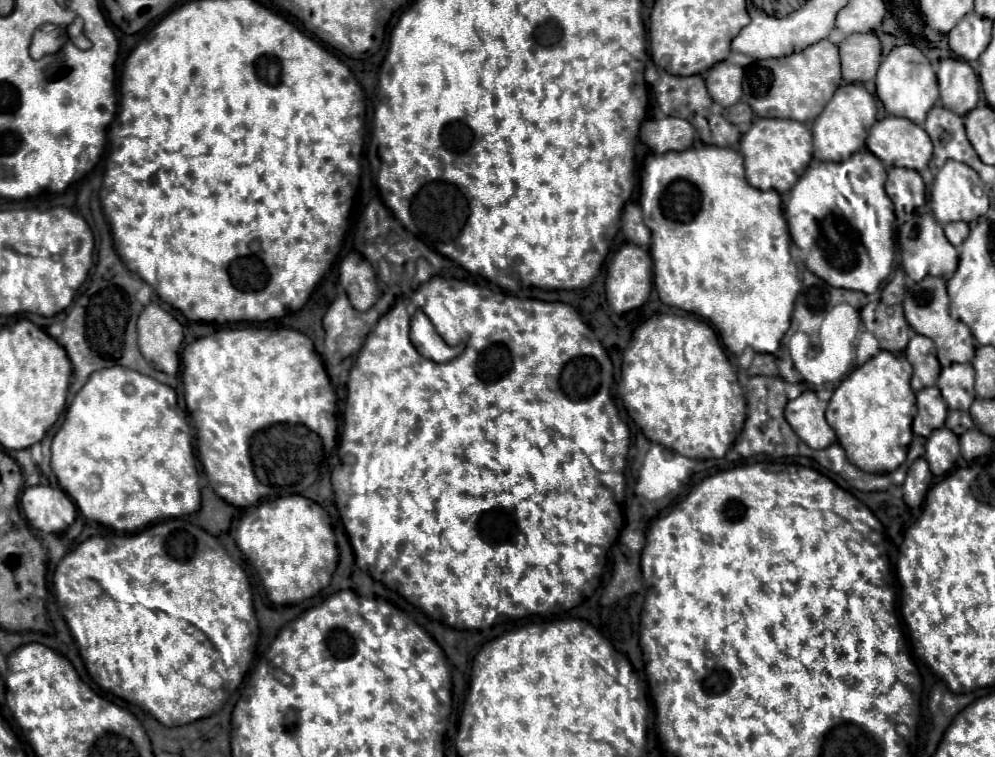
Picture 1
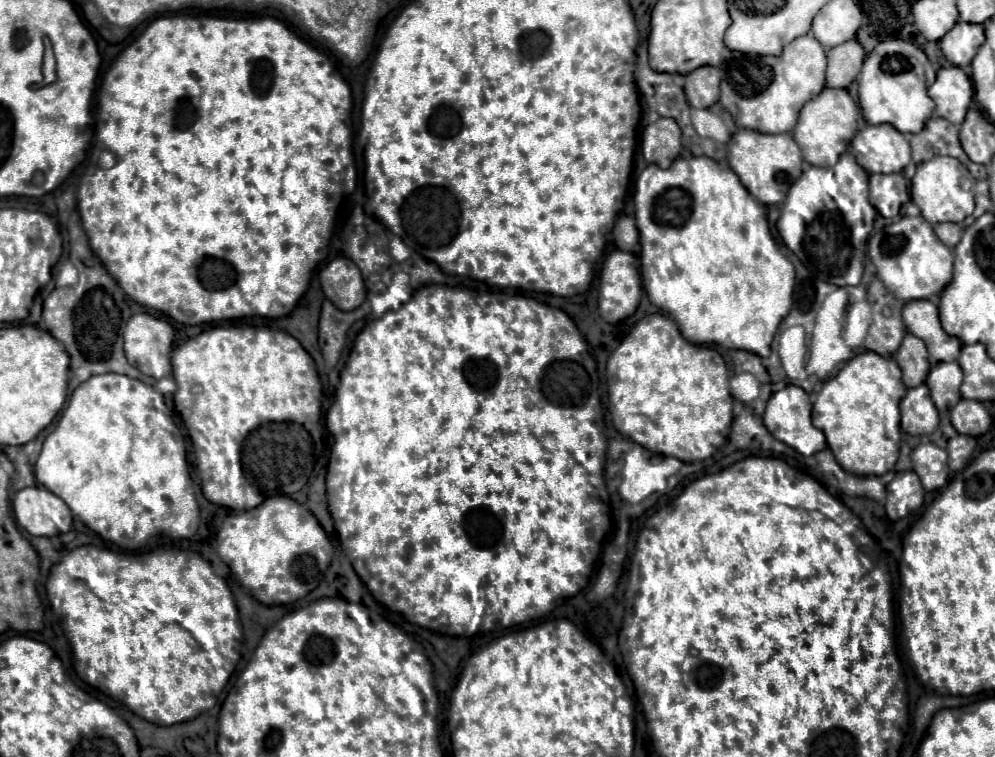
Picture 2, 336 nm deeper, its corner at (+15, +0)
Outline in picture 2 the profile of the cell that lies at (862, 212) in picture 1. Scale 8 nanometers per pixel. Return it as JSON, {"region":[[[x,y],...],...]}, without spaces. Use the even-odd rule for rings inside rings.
{"region":[[[844,153],[833,169],[808,165],[800,179],[792,183],[786,201],[780,209],[776,227],[786,247],[810,269],[812,275],[822,277],[822,281],[846,287],[858,285],[864,271],[866,242],[873,229],[877,211],[868,201],[868,173],[858,165],[852,153]]]}

